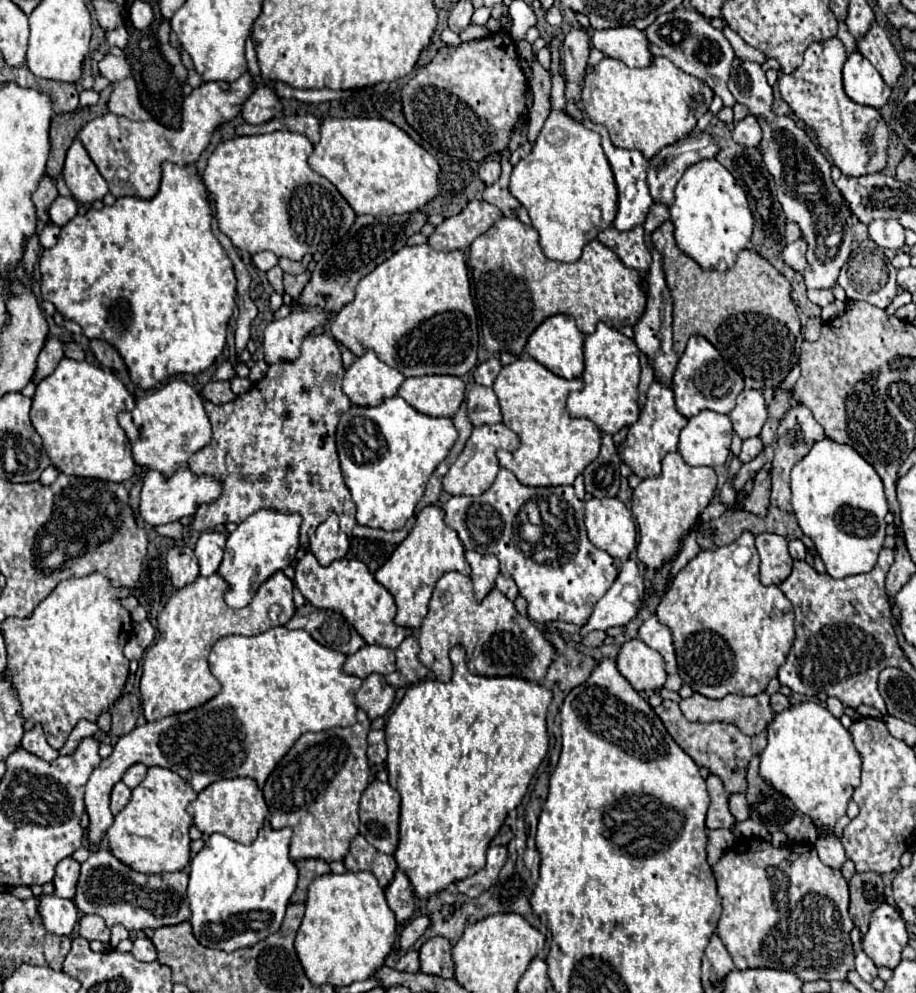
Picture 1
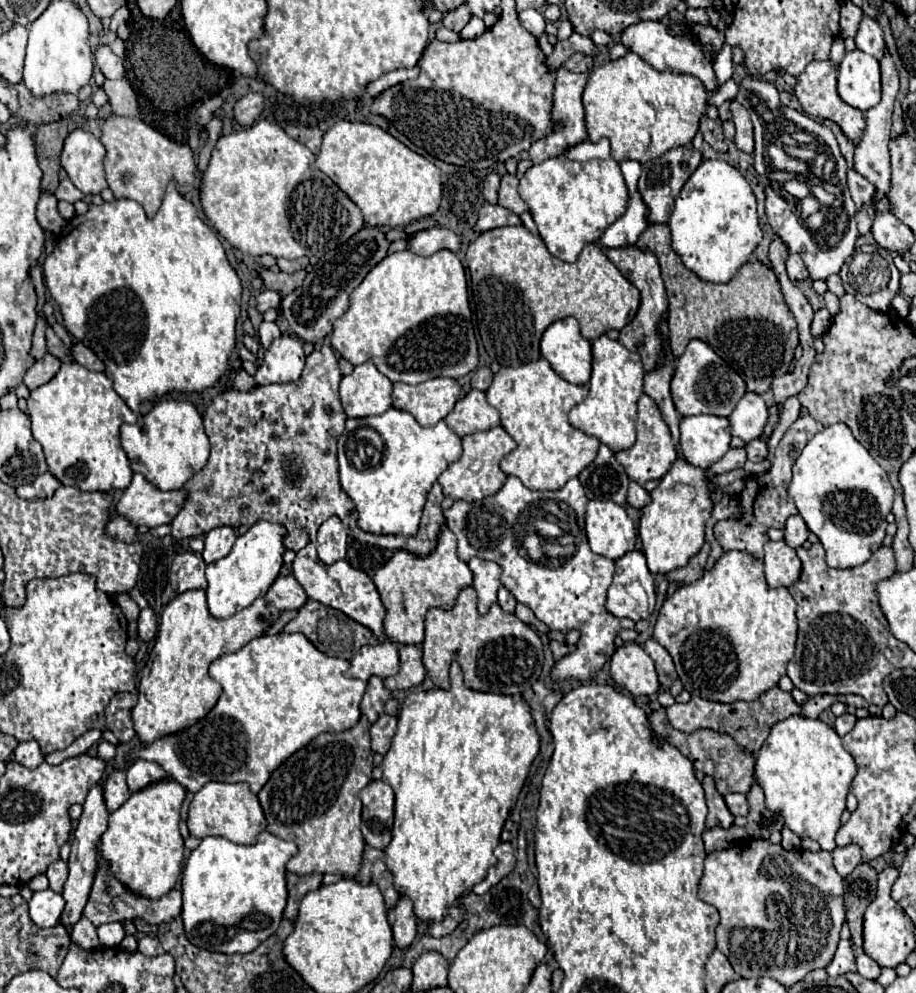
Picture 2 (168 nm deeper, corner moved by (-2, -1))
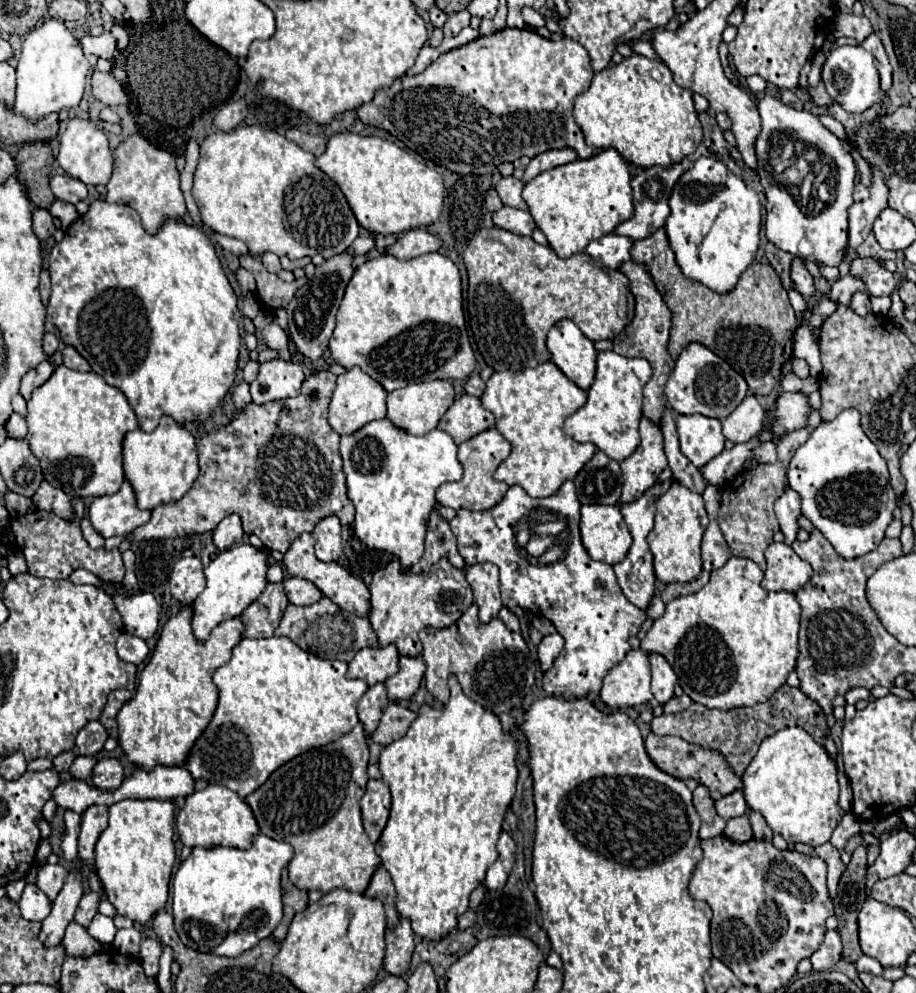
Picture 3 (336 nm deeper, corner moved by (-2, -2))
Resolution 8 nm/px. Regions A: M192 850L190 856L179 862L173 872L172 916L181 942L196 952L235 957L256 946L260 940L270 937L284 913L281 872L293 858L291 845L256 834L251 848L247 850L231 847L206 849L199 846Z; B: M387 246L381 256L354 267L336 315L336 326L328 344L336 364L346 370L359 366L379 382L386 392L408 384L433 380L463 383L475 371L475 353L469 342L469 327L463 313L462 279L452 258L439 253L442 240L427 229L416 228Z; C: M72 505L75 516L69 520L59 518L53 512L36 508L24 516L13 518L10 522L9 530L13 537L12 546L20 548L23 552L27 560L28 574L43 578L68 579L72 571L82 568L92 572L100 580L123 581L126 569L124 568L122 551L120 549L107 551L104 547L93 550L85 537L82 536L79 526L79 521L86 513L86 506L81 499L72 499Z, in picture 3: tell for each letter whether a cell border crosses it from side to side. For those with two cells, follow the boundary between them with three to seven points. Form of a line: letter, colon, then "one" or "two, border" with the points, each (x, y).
A: one
B: two, border (385, 251), (387, 254), (399, 259), (409, 259), (421, 253), (438, 251)
C: one

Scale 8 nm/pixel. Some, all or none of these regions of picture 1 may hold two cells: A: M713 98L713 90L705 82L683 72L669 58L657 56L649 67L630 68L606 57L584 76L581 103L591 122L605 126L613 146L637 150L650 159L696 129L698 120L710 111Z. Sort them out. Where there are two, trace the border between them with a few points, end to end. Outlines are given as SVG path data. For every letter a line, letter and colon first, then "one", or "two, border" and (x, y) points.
A: one

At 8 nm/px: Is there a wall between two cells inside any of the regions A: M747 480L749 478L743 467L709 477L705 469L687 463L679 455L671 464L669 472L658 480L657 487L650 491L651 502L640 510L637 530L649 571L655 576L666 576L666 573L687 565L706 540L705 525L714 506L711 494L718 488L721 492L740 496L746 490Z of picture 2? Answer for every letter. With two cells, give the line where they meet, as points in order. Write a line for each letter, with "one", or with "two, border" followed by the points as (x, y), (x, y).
A: one

